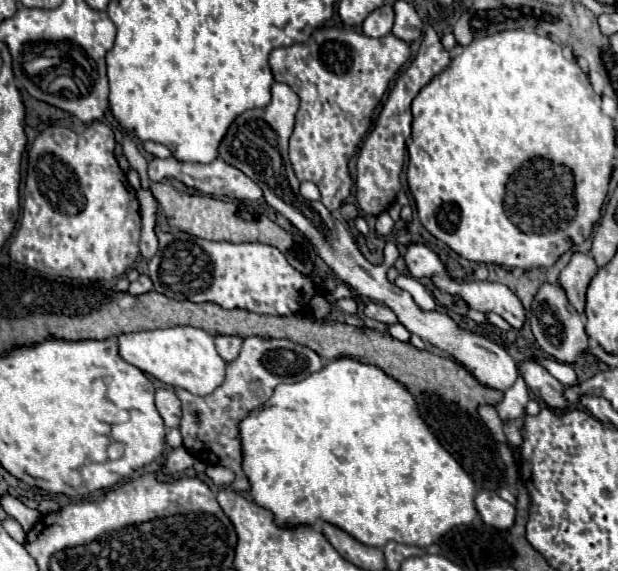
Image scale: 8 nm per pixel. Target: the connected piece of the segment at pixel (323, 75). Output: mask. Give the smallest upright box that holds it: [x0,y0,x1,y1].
[269,26,409,212]

